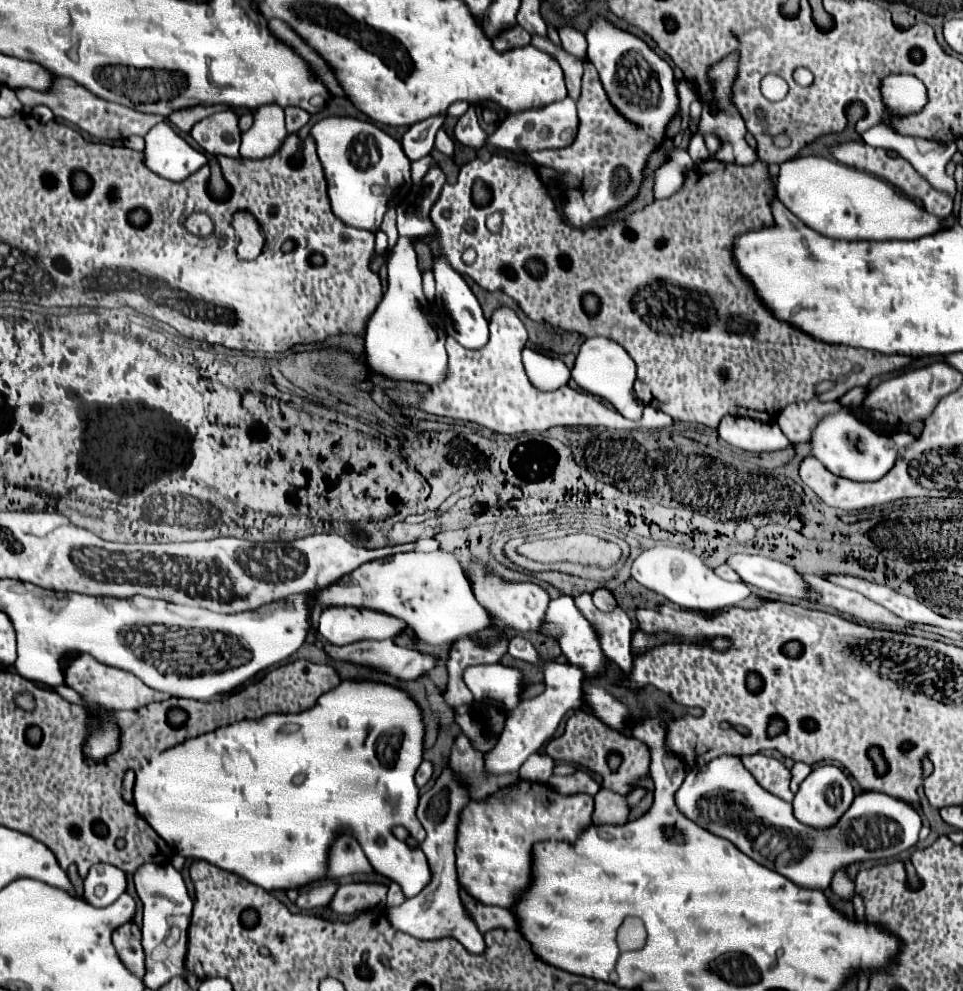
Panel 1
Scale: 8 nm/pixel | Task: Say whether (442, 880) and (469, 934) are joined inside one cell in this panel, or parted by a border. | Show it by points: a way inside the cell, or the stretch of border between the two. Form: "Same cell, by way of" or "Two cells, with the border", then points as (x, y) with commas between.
Same cell, by way of (451, 910)

